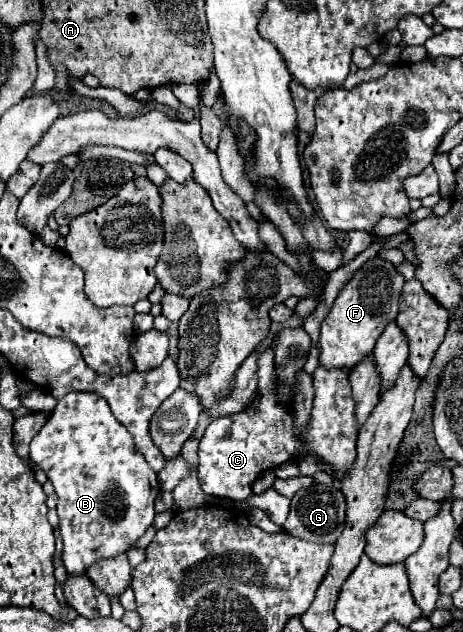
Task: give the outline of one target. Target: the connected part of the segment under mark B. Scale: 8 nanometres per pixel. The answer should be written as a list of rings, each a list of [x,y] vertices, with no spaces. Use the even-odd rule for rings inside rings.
[[[71,392],[61,398],[43,428],[33,436],[29,444],[29,458],[47,472],[59,496],[57,514],[67,574],[83,574],[95,560],[127,552],[151,526],[155,516],[153,502],[161,492],[157,472],[149,468],[147,460],[133,444],[133,436],[129,436],[123,424],[113,416],[105,398],[89,392]]]

